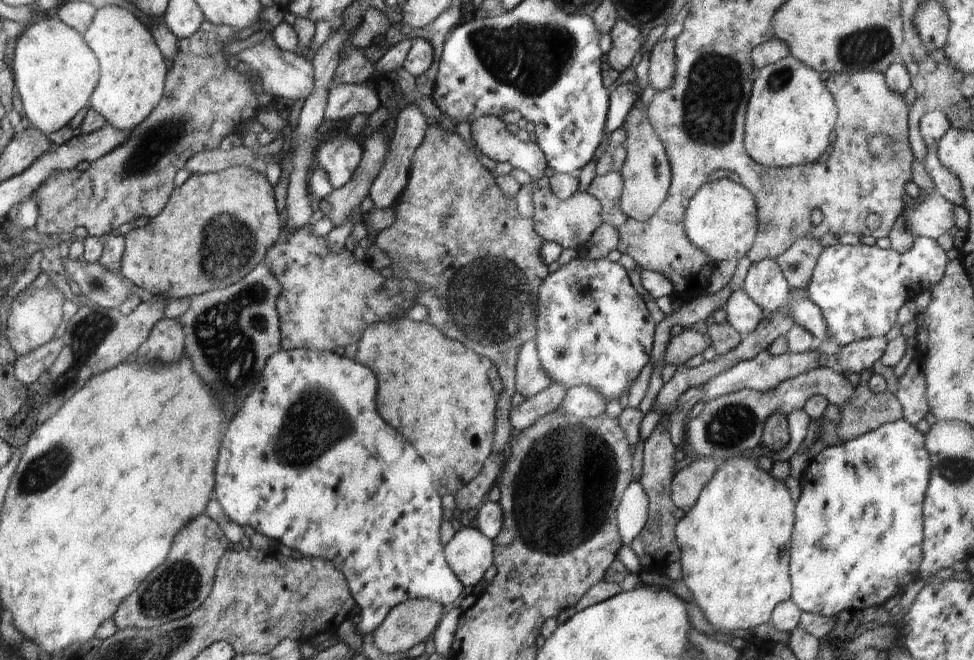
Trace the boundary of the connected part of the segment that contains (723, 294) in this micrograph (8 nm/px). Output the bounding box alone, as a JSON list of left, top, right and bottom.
[652,283,732,367]

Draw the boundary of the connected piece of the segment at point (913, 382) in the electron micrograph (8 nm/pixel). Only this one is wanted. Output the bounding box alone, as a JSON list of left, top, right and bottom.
[895,360,930,425]

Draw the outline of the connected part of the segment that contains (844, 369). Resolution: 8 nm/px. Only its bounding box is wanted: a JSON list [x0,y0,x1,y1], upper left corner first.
[835,337,888,376]

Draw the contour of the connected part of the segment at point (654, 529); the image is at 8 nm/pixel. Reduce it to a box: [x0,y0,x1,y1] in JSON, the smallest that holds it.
[629,423,686,571]

